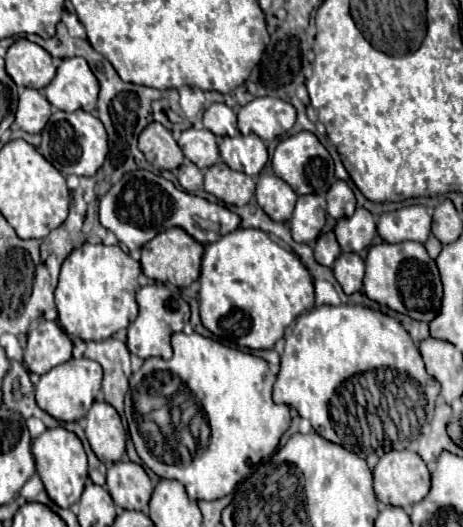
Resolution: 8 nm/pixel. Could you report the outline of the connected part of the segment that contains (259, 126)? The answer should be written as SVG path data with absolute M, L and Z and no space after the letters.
M273 96L255 98L237 112L241 134L257 134L265 142L283 136L295 124L295 108Z

